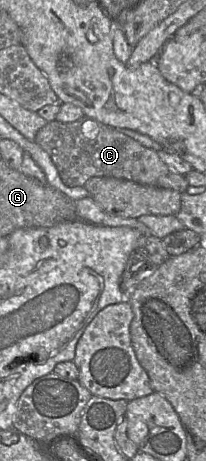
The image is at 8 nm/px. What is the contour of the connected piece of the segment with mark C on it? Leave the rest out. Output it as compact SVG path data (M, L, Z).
M86 116L69 123L56 119L48 122L38 131L34 142L50 155L61 180L69 187L82 187L92 177L124 179L142 185L172 189L179 193L186 192L189 187L185 176L166 165L157 151Z

